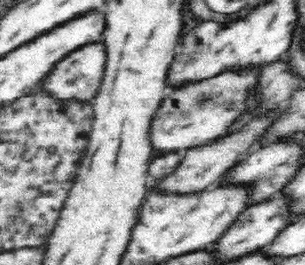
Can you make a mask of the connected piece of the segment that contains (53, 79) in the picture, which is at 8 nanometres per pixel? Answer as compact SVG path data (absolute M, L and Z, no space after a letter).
M98 41L97 43L85 44L56 62L46 77L41 80L41 84L36 87L36 90L42 91L56 100L62 100L64 103L70 100L74 102L91 101L100 88L105 68L106 50L104 43Z

